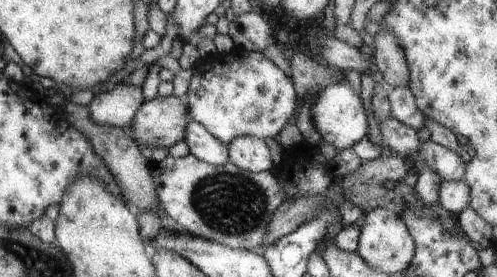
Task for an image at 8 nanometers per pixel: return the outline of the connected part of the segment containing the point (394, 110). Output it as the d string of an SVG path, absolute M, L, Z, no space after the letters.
M407 87L388 89L391 116L416 131L425 126L425 116L418 109L414 94Z

